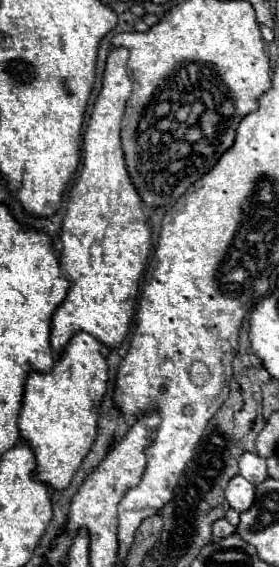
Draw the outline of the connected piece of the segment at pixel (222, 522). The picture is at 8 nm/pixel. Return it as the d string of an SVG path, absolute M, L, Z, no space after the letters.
M218 519L214 525L212 525L212 533L214 537L228 537L232 535L236 529L226 521L226 519Z

